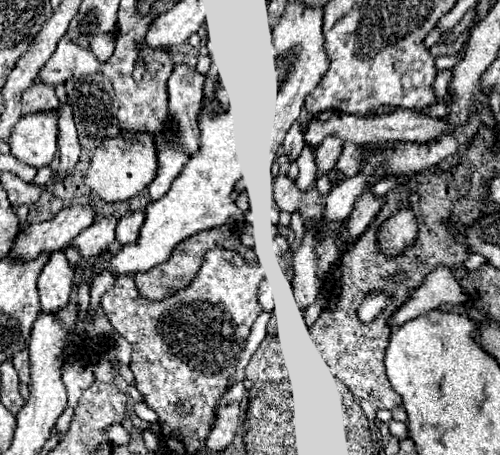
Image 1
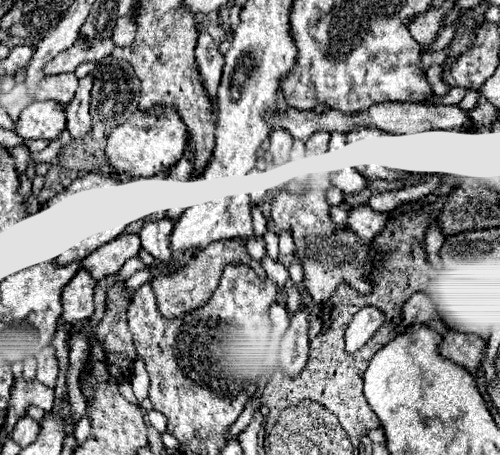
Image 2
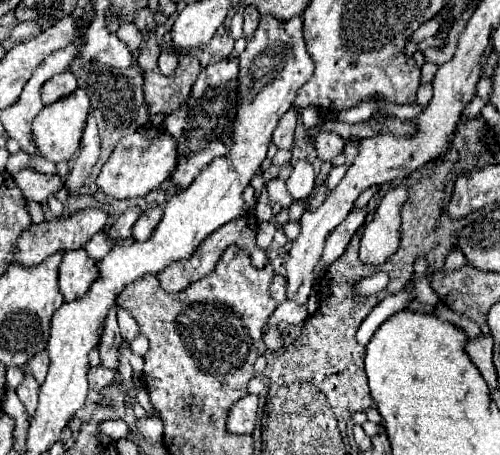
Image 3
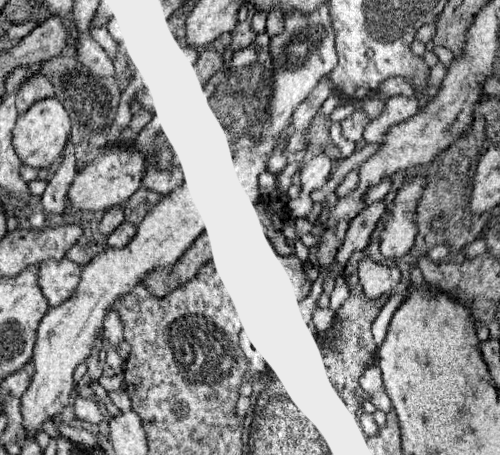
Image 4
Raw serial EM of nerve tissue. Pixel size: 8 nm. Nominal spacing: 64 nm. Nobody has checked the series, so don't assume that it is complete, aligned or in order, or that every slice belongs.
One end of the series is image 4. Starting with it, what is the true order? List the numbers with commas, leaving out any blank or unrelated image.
4, 3, 1, 2

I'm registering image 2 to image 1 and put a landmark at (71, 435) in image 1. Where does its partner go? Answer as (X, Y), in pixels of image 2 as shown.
(88, 442)

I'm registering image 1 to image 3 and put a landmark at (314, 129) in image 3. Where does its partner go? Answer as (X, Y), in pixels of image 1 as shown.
(323, 127)

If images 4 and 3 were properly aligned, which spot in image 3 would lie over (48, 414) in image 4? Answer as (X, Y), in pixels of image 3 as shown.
(67, 405)

